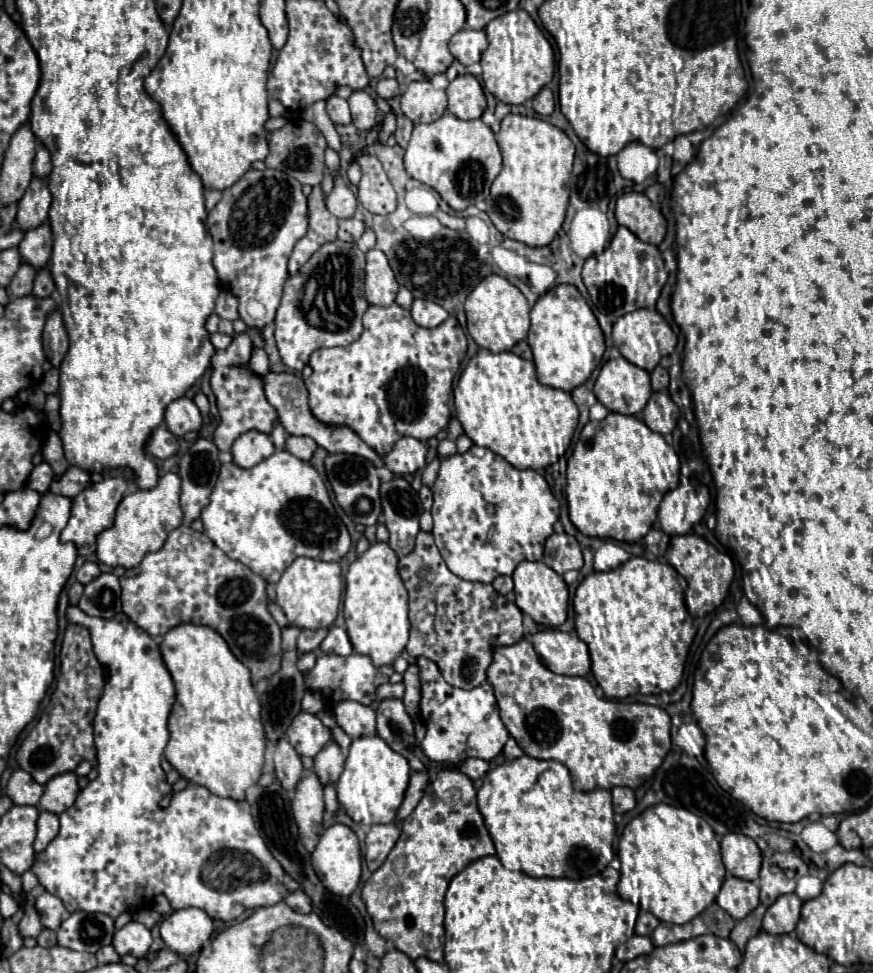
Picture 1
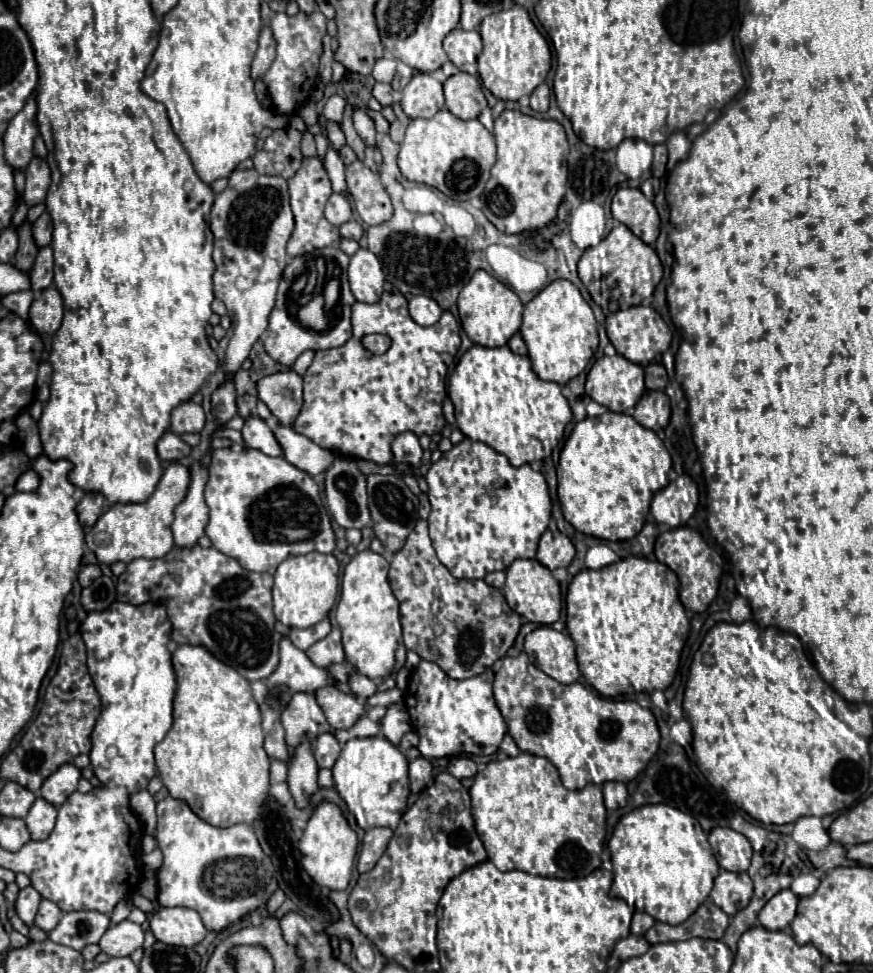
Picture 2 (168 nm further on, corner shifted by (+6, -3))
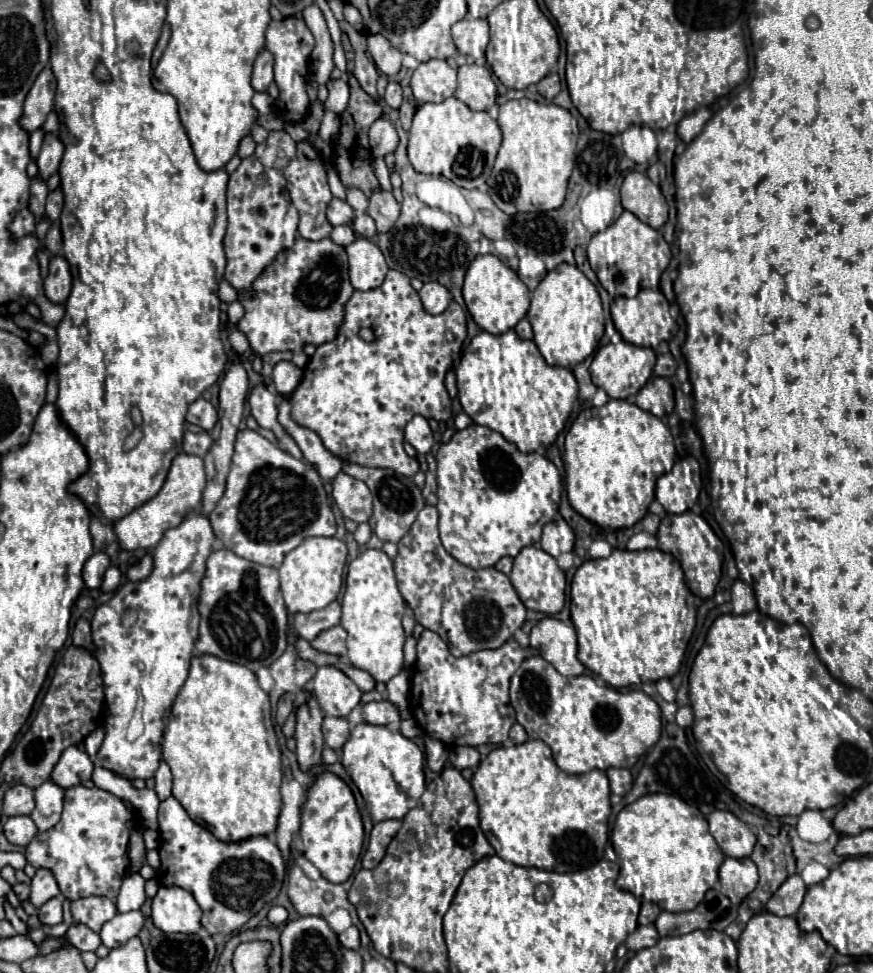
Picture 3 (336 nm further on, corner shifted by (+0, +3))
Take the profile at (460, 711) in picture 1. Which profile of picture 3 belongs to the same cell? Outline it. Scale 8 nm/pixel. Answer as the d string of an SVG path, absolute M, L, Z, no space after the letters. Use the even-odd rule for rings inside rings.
M424 629L418 639L418 659L412 669L410 715L414 715L414 719L418 719L426 729L432 729L426 731L430 737L440 739L450 747L478 747L482 743L500 745L508 739L508 731L516 723L516 713L508 699L510 677L516 673L520 663L532 655L538 655L538 651L522 647L516 639L508 639L498 649L454 657L440 635Z

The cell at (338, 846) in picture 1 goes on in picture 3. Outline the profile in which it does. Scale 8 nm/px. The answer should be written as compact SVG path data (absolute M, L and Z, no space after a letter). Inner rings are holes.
M320 773L306 791L306 801L300 815L300 837L304 845L304 857L332 883L344 883L362 853L364 829L358 813L356 799L350 787L334 773Z

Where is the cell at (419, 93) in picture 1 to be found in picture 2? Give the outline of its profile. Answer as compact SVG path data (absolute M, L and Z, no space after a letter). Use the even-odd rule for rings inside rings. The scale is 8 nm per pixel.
M418 73L402 89L400 99L402 111L410 119L430 119L444 107L442 83L432 79L428 73Z

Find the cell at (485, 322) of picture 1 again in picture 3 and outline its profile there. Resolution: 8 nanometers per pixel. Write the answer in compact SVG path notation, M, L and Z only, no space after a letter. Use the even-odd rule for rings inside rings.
M478 255L464 277L464 303L476 321L476 325L482 331L488 331L492 335L506 333L508 329L516 327L516 323L526 317L528 307L530 307L530 291L528 287L520 281L518 273L512 271L500 257L496 255Z

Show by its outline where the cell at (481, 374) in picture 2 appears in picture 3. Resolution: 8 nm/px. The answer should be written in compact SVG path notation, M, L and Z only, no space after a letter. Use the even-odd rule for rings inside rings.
M514 329L502 335L490 335L488 331L480 331L462 353L462 359L456 367L456 383L458 399L464 413L468 413L474 423L502 433L508 441L516 443L522 453L544 451L546 447L550 447L558 433L564 429L578 397L578 383L572 369L548 365L540 355L536 343L520 339Z

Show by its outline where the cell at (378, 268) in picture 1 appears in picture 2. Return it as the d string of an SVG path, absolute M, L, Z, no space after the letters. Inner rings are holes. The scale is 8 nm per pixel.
M360 249L354 257L350 257L348 277L356 301L378 303L382 299L384 293L382 265L378 257L368 249Z

